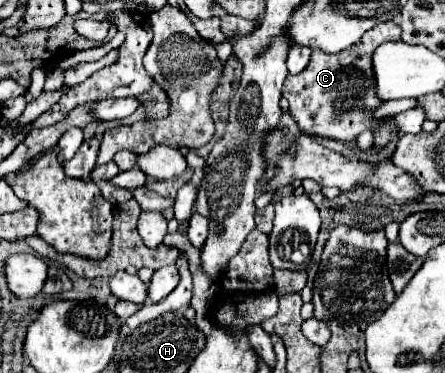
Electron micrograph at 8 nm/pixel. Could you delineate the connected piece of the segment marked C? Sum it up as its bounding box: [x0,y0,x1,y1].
[284,22,402,148]

